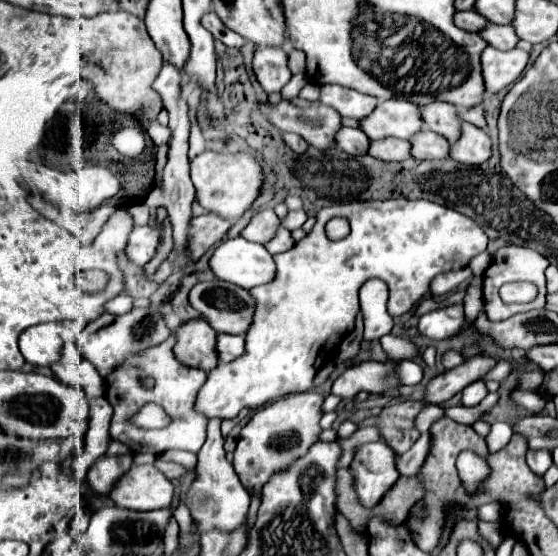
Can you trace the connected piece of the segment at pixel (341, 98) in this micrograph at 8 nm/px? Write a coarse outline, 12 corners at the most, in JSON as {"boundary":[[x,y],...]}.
{"boundary":[[323,85],[319,103],[343,117],[363,119],[377,97]]}

